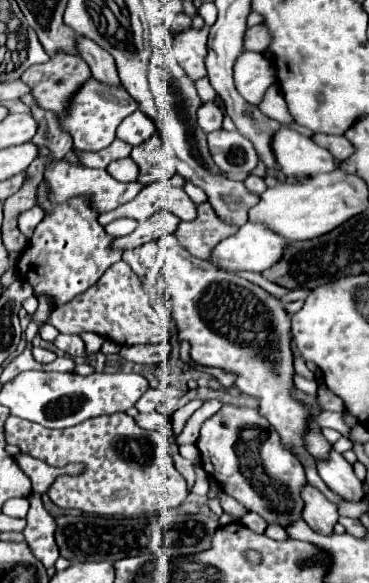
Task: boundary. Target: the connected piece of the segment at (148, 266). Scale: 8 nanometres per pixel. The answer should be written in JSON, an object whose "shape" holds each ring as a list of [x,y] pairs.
{"shape":[[[156,240],[154,242],[146,242],[138,248],[132,248],[132,250],[126,250],[122,254],[122,260],[132,266],[132,270],[144,278],[152,268],[154,268],[154,262],[156,262],[156,252],[158,252],[158,244]]]}

